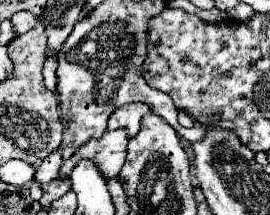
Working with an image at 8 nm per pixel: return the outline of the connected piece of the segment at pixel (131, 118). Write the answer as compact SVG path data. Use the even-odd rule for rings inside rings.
M133 102L127 104L123 108L117 108L111 116L109 116L109 126L107 130L117 130L117 128L127 128L129 136L135 136L139 132L141 126L141 118L145 114L151 114L153 108L145 106L145 102Z

